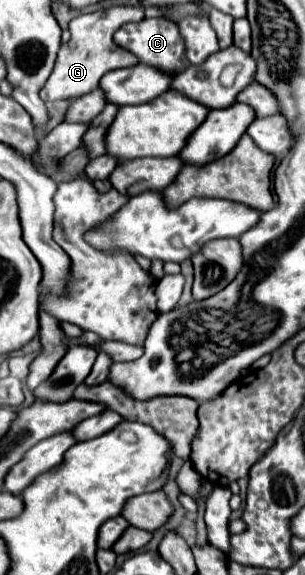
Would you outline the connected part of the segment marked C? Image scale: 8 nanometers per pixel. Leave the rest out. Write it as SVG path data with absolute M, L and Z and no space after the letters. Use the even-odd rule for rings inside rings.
M144 18L140 22L124 24L114 34L114 42L120 48L136 54L136 58L140 62L146 62L152 68L164 70L166 74L178 74L178 72L182 72L182 70L188 68L184 38L182 38L182 34L178 30L178 24L174 24L172 20L166 20L166 18Z

